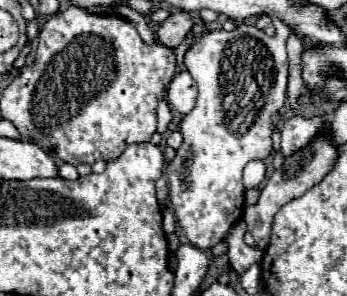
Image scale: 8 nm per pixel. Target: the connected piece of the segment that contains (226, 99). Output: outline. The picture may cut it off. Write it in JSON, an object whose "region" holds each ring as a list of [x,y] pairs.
{"region":[[[275,20],[275,36],[267,36],[263,30],[239,24],[235,30],[209,30],[205,32],[187,52],[185,68],[193,76],[199,88],[195,108],[181,120],[179,130],[183,134],[183,144],[177,150],[177,156],[167,166],[169,178],[169,198],[175,208],[179,226],[183,228],[187,240],[201,248],[211,250],[225,238],[225,232],[237,220],[243,218],[245,208],[245,186],[243,186],[243,168],[251,160],[265,160],[271,150],[273,126],[279,122],[279,110],[285,106],[287,92],[287,50],[285,42],[289,38],[289,26],[281,20]]]}

